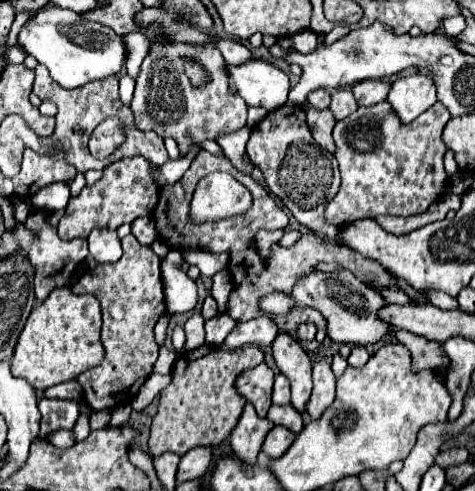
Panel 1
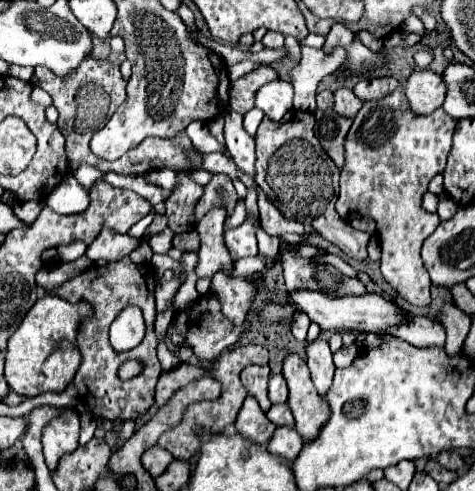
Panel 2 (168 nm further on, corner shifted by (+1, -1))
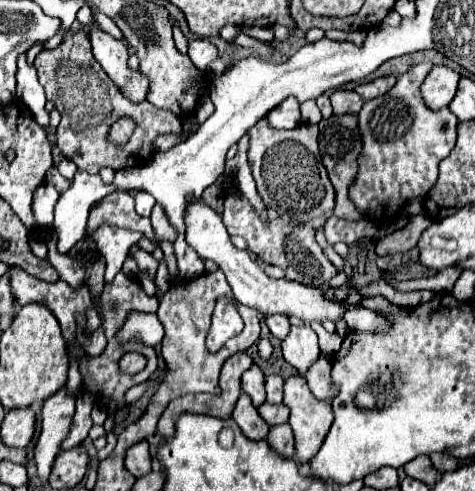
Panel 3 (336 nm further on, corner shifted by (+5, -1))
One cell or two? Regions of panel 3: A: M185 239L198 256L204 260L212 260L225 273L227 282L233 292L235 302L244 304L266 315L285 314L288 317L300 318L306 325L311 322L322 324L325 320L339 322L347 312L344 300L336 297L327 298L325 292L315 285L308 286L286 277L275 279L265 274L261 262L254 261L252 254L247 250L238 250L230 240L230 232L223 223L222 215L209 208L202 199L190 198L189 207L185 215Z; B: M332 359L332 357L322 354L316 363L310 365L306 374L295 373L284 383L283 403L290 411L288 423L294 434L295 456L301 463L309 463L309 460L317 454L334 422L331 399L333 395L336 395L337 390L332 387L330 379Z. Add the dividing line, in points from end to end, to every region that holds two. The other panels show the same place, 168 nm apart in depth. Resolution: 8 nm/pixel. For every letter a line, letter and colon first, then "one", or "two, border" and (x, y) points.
A: one
B: two, border (304, 375), (303, 378), (308, 388), (318, 398), (330, 401)

